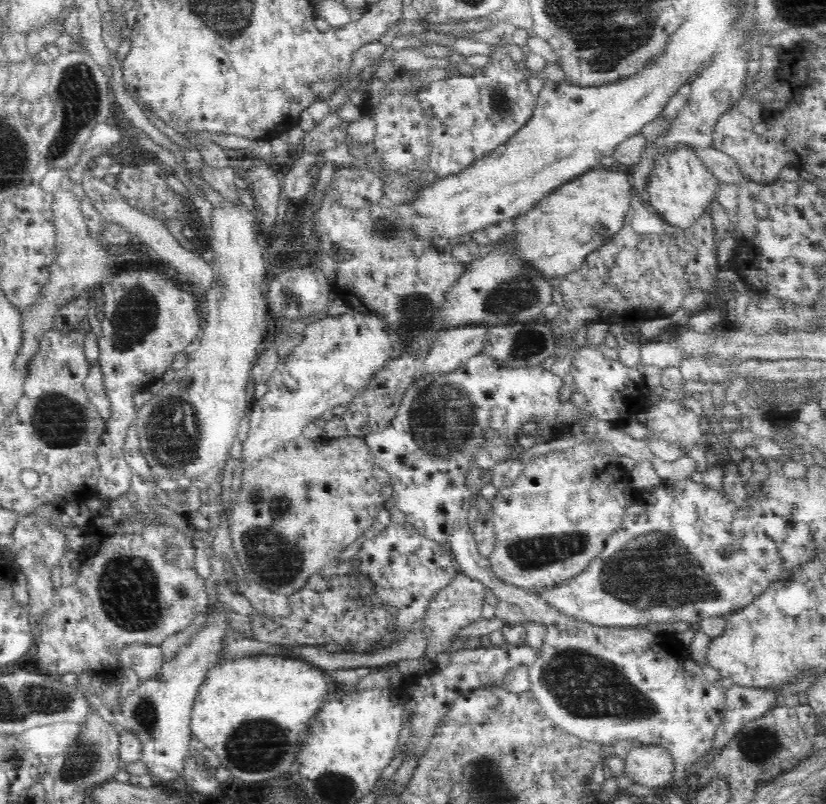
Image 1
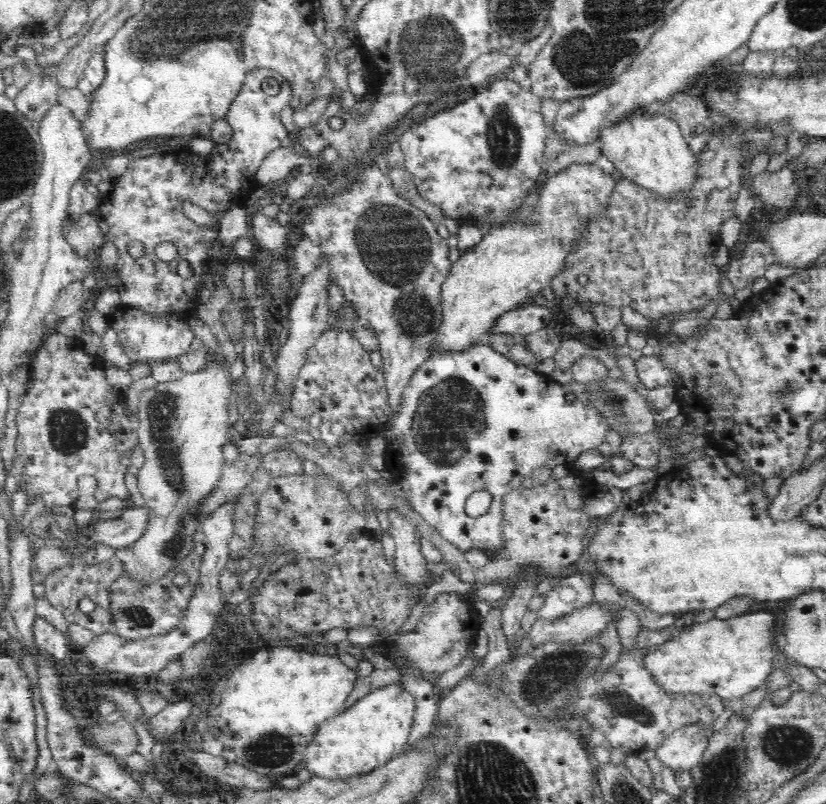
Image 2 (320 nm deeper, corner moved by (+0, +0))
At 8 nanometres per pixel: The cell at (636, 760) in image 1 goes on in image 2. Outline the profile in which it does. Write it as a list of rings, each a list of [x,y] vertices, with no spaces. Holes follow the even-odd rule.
[[[699,724],[678,728],[655,750],[656,758],[670,770],[689,771],[703,757],[708,737]]]

